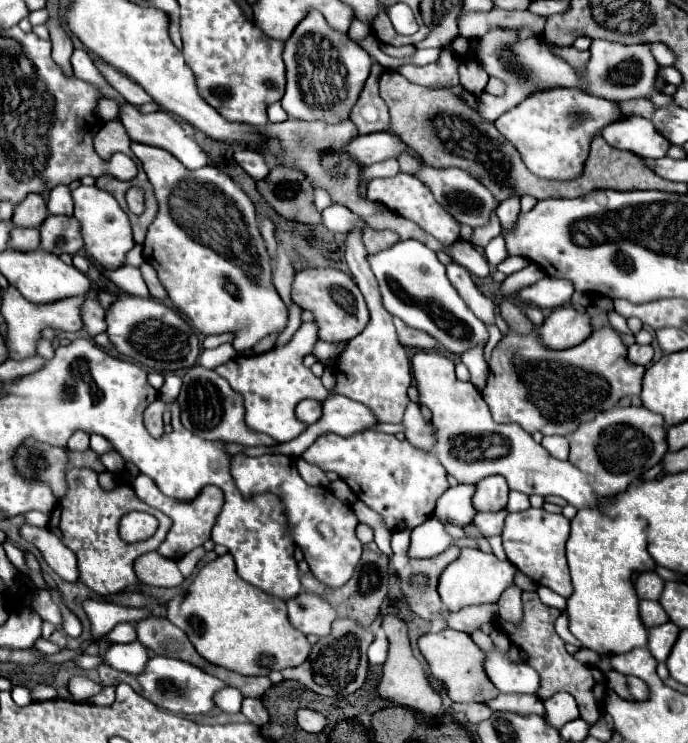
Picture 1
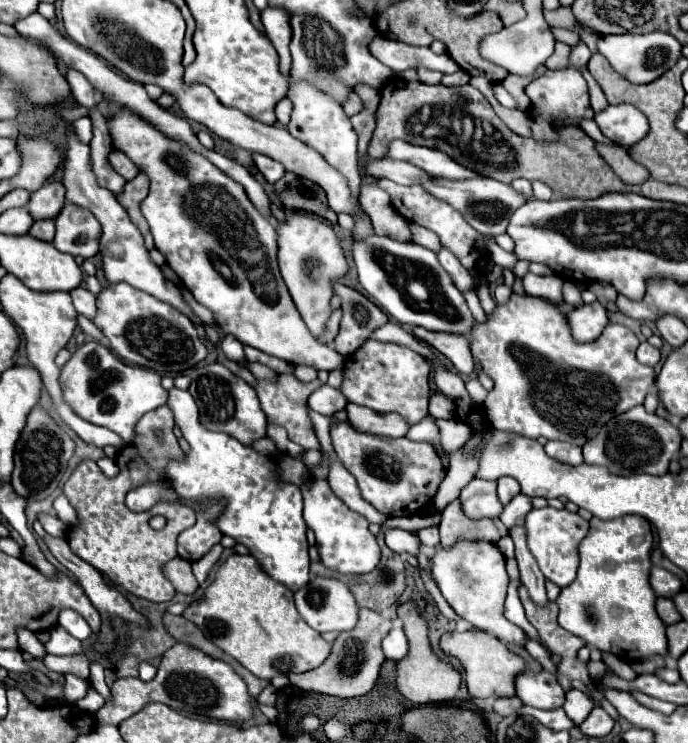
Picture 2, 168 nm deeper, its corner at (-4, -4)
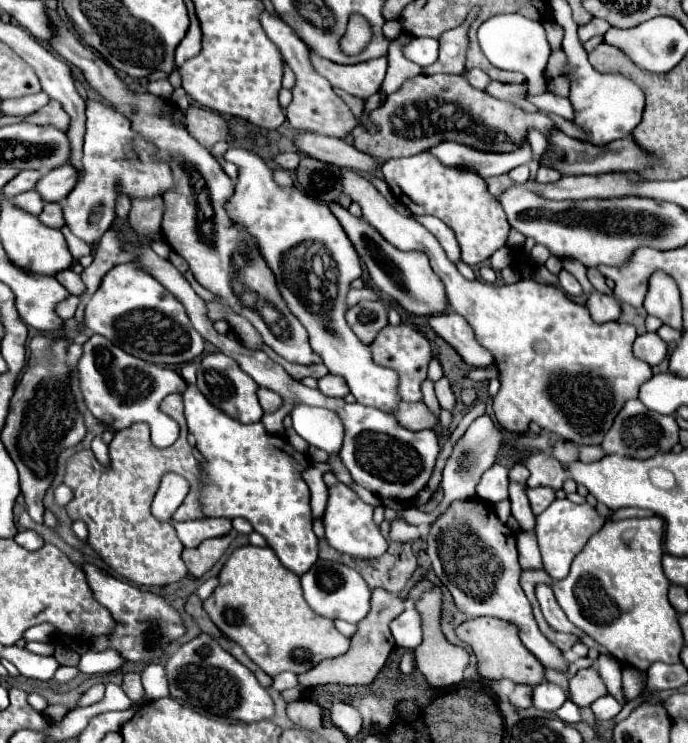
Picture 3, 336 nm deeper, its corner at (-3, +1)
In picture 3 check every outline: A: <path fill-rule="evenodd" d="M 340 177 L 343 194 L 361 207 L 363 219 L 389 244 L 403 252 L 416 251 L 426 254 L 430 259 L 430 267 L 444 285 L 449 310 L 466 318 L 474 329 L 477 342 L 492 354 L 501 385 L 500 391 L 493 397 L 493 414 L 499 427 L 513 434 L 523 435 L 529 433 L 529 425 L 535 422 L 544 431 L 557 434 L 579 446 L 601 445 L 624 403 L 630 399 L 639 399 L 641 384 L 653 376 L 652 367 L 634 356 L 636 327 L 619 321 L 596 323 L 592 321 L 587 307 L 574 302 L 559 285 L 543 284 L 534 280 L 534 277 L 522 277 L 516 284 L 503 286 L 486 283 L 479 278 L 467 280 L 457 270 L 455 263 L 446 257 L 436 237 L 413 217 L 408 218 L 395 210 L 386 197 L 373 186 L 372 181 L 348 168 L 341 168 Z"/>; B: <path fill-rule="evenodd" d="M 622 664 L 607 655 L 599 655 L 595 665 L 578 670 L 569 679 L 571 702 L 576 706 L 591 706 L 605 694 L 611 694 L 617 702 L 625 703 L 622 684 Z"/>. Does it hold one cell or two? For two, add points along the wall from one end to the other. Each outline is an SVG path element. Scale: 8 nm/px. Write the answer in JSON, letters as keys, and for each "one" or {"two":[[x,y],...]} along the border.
{"A":"one","B":{"two":[[595,665],[601,679],[608,693]]}}

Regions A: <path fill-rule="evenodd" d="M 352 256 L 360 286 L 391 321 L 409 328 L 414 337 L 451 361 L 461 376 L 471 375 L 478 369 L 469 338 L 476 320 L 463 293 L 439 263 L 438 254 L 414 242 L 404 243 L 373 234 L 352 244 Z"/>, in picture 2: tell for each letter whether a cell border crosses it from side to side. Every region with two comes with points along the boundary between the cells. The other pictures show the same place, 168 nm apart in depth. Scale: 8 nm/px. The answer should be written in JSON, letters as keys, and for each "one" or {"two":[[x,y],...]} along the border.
{"A":{"two":[[408,327],[416,325],[429,330],[466,335],[468,337]]}}

